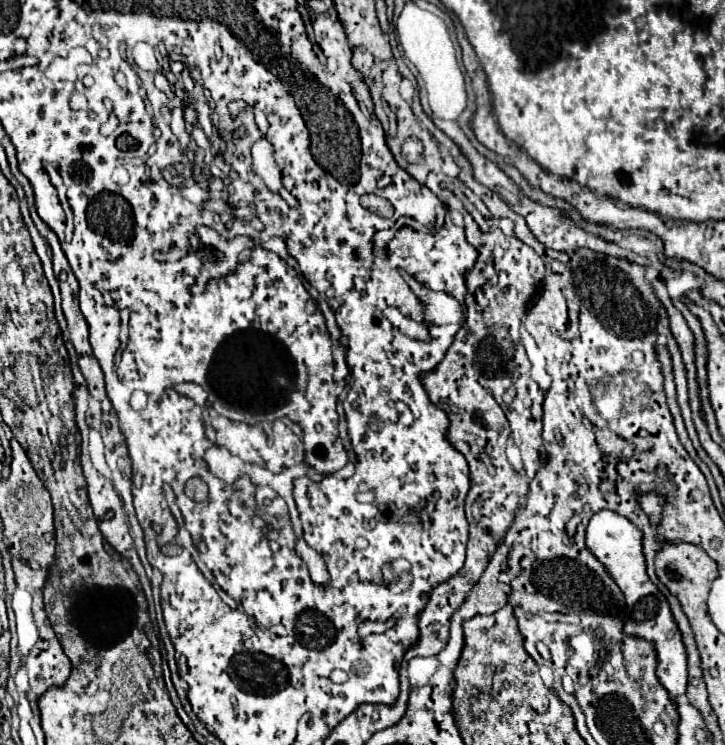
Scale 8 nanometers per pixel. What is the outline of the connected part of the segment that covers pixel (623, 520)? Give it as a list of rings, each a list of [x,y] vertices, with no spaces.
[[[599,511],[589,521],[587,547],[607,567],[615,583],[621,587],[627,605],[633,605],[627,607],[627,611],[631,613],[635,627],[625,627],[625,631],[629,635],[639,635],[655,643],[657,657],[659,657],[657,677],[659,681],[663,681],[663,687],[671,693],[671,699],[679,697],[687,689],[687,653],[667,597],[657,589],[657,585],[651,583],[647,575],[647,565],[643,555],[643,533],[623,515],[615,511]]]

